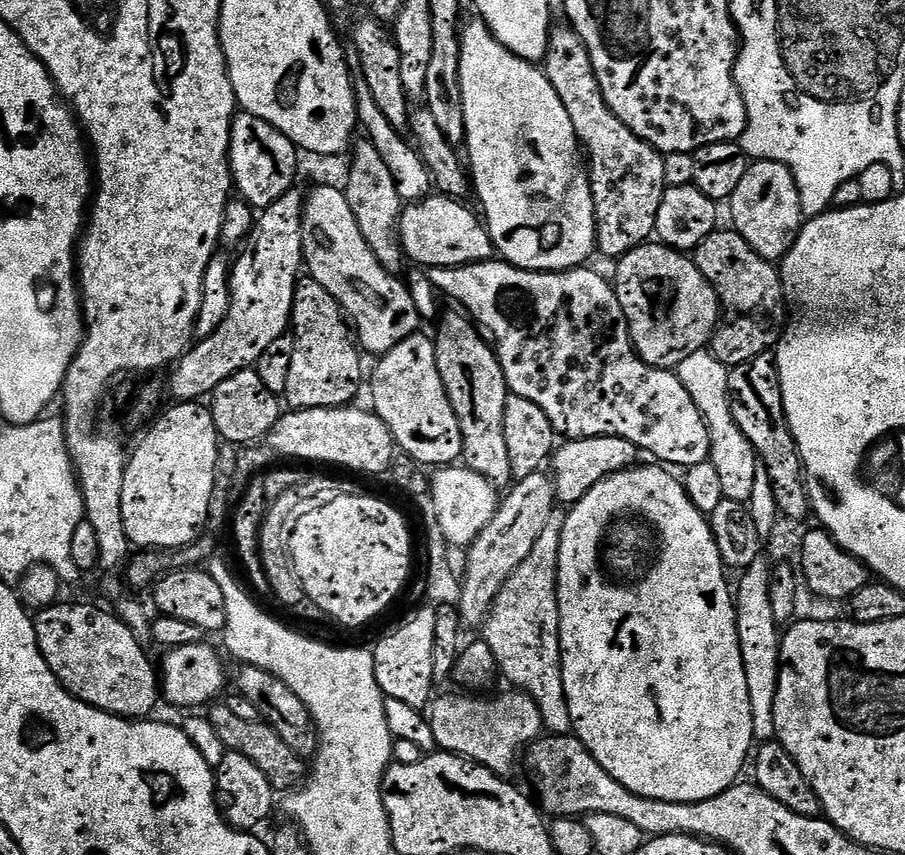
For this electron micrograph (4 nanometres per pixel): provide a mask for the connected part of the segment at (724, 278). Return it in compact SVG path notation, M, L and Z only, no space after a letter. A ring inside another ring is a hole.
M717 230L705 238L694 250L694 259L697 266L702 270L704 277L714 286L714 290L720 295L720 303L723 311L732 316L737 316L736 324L719 325L718 331L713 335L710 341L710 351L718 358L718 362L727 364L741 364L750 362L750 358L758 358L769 350L775 349L780 343L781 335L786 327L786 316L784 320L784 308L786 312L786 297L784 295L784 281L782 272L773 261L764 260L742 238L740 233L735 230L723 232Z

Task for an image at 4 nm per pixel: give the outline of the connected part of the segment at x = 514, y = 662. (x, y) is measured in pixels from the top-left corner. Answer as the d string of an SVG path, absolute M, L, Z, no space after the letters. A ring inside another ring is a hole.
M563 507L550 514L542 538L534 542L530 558L505 582L492 604L492 612L482 628L482 638L494 650L499 675L509 680L513 689L525 692L538 706L545 729L553 736L572 732L570 706L562 680L560 649L560 607L558 606L558 566L562 532L568 512Z

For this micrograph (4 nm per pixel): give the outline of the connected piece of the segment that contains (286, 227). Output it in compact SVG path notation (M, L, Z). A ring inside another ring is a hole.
M295 188L287 192L274 206L263 209L253 227L252 235L246 241L244 253L237 258L230 268L230 297L228 317L221 319L210 335L193 343L180 357L172 372L172 400L176 402L200 402L211 397L212 391L226 378L251 369L256 359L278 337L289 331L292 322L292 307L296 297L296 285L301 279L304 262L304 201L305 193Z

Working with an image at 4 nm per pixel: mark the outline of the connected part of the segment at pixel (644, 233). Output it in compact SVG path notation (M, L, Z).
M565 26L555 29L550 55L546 60L546 71L554 90L558 90L558 98L562 98L562 106L566 106L566 114L570 114L570 122L574 122L576 136L590 161L588 181L592 183L592 197L596 211L596 247L599 255L613 256L613 258L625 256L638 245L649 243L653 239L658 208L662 206L664 190L670 184L669 161L657 148L642 142L642 138L638 138L638 134L634 134L634 130L630 130L630 126L626 126L626 122L622 122L622 118L618 118L618 114L614 114L614 110L606 104L588 48L575 28Z

